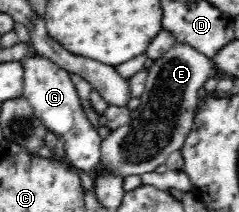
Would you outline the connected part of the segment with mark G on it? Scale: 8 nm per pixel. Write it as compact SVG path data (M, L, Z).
M42 55L26 58L23 65L23 96L29 100L36 117L40 118L47 131L54 133L64 144L70 162L82 172L95 174L99 168L100 144L103 141L84 114L70 74Z

